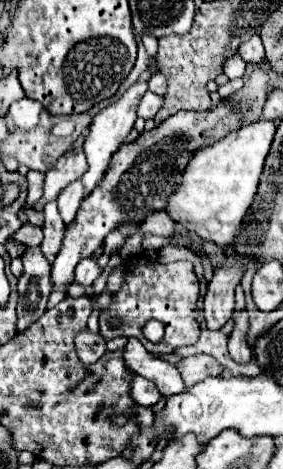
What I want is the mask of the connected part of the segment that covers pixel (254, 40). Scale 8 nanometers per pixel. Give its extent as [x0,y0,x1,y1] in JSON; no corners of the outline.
[238,36,264,62]

